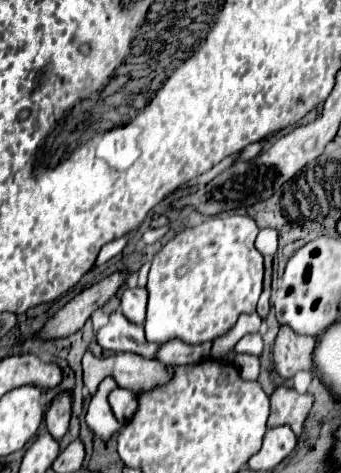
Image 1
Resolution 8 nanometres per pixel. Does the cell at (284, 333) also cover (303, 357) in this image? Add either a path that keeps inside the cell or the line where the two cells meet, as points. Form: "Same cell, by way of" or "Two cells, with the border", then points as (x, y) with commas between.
Same cell, by way of (293, 348)

